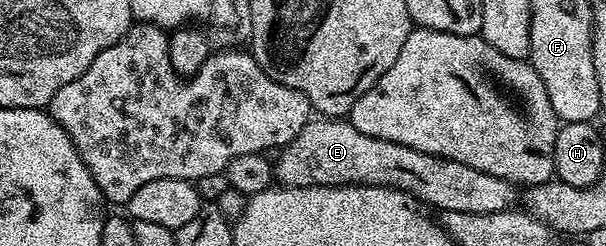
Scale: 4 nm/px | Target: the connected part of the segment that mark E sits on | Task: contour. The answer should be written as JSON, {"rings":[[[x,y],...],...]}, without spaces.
{"rings":[[[317,117],[310,121],[275,159],[275,179],[282,187],[347,187],[362,183],[368,187],[394,187],[408,191],[422,204],[430,203],[441,213],[499,213],[518,202],[519,191],[503,177],[479,173],[463,161],[451,161],[359,133],[345,117]]]}

